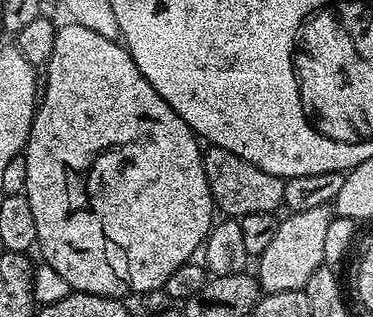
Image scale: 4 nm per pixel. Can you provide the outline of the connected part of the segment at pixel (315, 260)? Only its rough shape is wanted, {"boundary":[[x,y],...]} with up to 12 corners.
{"boundary":[[332,209],[279,220],[257,258],[264,293],[306,289],[325,264]]}

